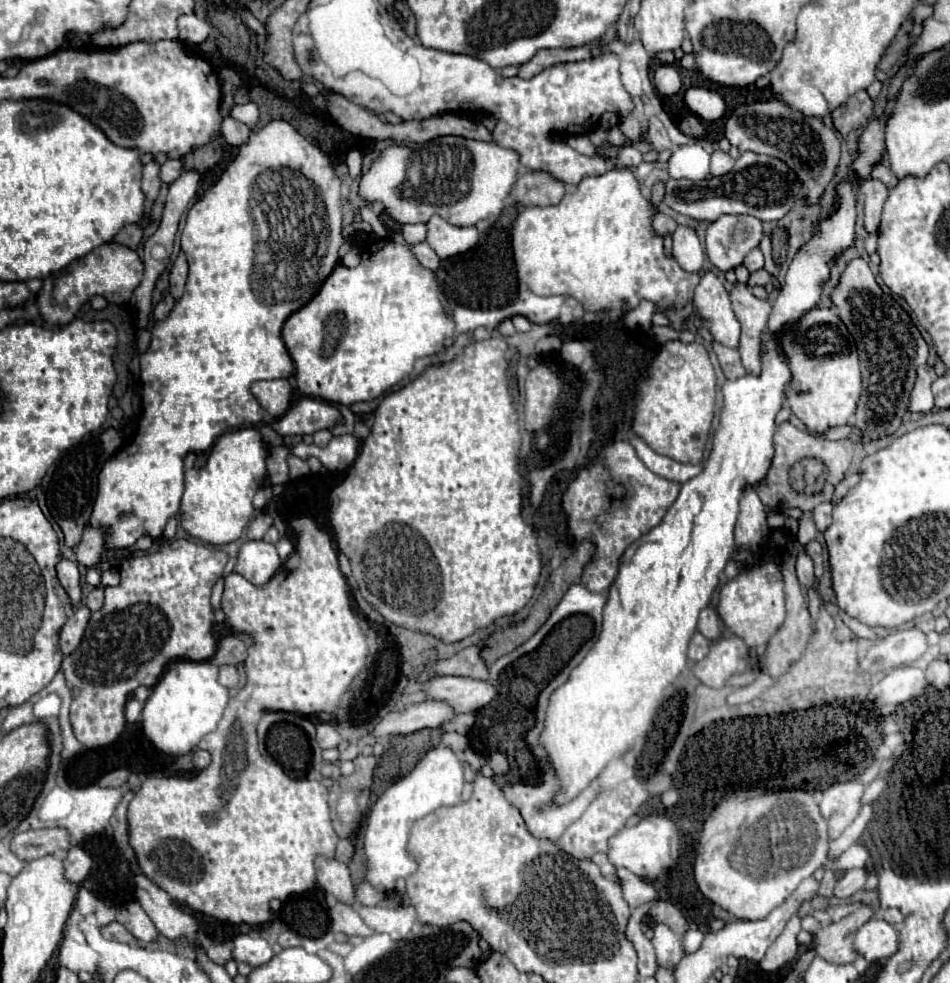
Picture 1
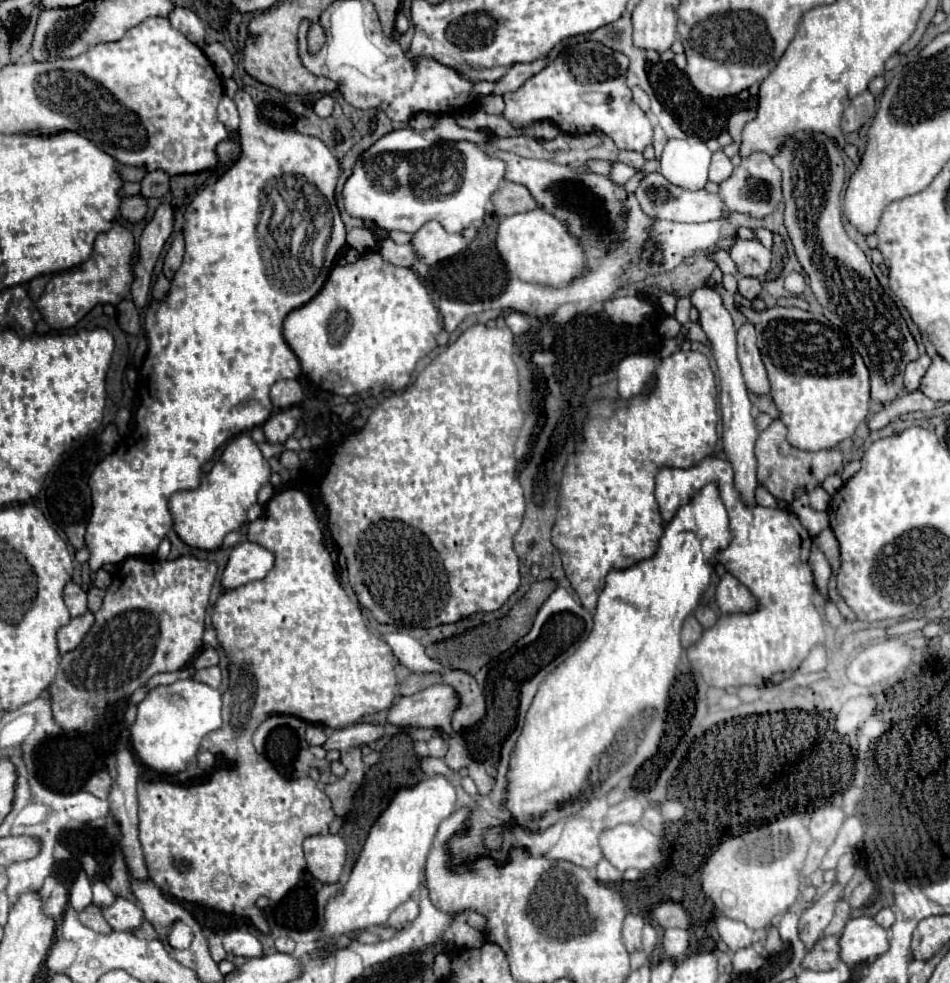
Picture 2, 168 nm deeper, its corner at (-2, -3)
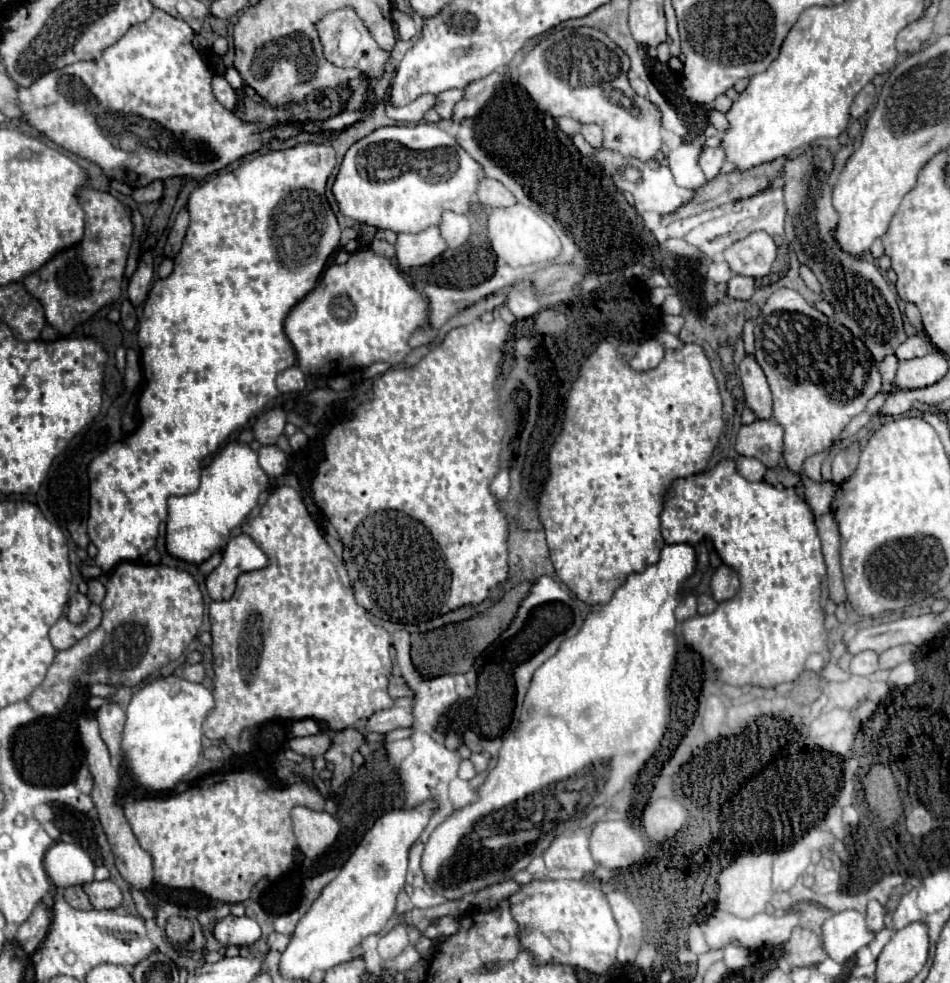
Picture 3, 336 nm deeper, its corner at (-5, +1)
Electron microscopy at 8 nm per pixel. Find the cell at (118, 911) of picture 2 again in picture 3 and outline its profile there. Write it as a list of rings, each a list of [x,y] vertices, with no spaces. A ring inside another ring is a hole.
[[[111,880],[85,884],[83,890],[87,892],[93,908],[113,910],[113,908],[119,908],[123,904],[123,894],[121,894],[121,890]]]

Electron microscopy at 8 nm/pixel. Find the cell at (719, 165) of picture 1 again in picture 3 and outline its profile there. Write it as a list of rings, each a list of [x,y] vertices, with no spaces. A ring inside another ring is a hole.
[[[705,148],[701,158],[699,158],[699,164],[701,164],[707,180],[713,180],[719,174],[723,162],[725,162],[723,148]]]

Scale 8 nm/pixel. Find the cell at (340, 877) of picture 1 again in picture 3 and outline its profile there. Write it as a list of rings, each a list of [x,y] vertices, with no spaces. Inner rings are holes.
[[[297,806],[291,810],[291,818],[297,844],[301,852],[311,860],[325,856],[339,838],[339,822],[329,812],[315,812]]]

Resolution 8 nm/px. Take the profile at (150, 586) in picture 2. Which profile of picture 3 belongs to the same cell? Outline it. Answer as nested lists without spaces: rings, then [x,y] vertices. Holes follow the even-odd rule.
[[[123,562],[119,564],[107,584],[105,600],[101,602],[103,620],[95,632],[79,640],[79,644],[71,646],[69,650],[57,652],[55,662],[47,670],[43,684],[29,696],[31,708],[39,716],[57,716],[75,686],[91,686],[91,684],[111,684],[111,686],[127,686],[135,688],[145,678],[155,674],[159,668],[167,666],[169,662],[183,656],[191,640],[197,636],[199,626],[203,624],[203,596],[199,590],[197,580],[179,568],[169,566],[151,566],[151,564],[137,564],[137,562]]]

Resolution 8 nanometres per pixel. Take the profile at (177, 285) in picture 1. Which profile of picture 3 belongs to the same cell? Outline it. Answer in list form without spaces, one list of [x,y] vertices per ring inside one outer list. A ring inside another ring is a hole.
[[[183,208],[179,214],[177,214],[177,220],[171,228],[171,234],[167,238],[167,244],[165,244],[165,256],[169,258],[175,258],[179,254],[179,248],[181,248],[181,242],[183,242],[183,236],[187,232],[187,226],[189,226],[189,214],[187,210]]]

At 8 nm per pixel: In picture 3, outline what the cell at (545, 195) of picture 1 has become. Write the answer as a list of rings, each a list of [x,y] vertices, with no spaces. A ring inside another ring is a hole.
[[[485,178],[479,182],[477,196],[479,196],[479,202],[489,208],[505,208],[511,204],[517,204],[515,196],[511,196],[511,192],[503,188],[499,180],[493,180],[493,178]]]

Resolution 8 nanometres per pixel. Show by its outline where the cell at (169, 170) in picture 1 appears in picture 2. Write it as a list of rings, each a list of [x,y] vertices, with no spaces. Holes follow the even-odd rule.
[[[160,170],[148,172],[140,182],[140,194],[144,198],[162,198],[170,190],[168,182],[170,182],[170,178],[164,172],[160,172]]]

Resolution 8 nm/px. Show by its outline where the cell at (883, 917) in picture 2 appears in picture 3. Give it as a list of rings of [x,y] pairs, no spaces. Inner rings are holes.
[[[871,900],[869,906],[867,906],[867,926],[869,926],[869,930],[879,932],[885,924],[883,920],[885,920],[885,906],[879,904],[877,900]]]

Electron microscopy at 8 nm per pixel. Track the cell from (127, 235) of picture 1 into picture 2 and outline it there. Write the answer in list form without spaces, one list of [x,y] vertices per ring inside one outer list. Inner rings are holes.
[[[140,194],[132,196],[132,198],[124,198],[120,204],[120,214],[130,222],[142,220],[146,214],[146,200]]]

